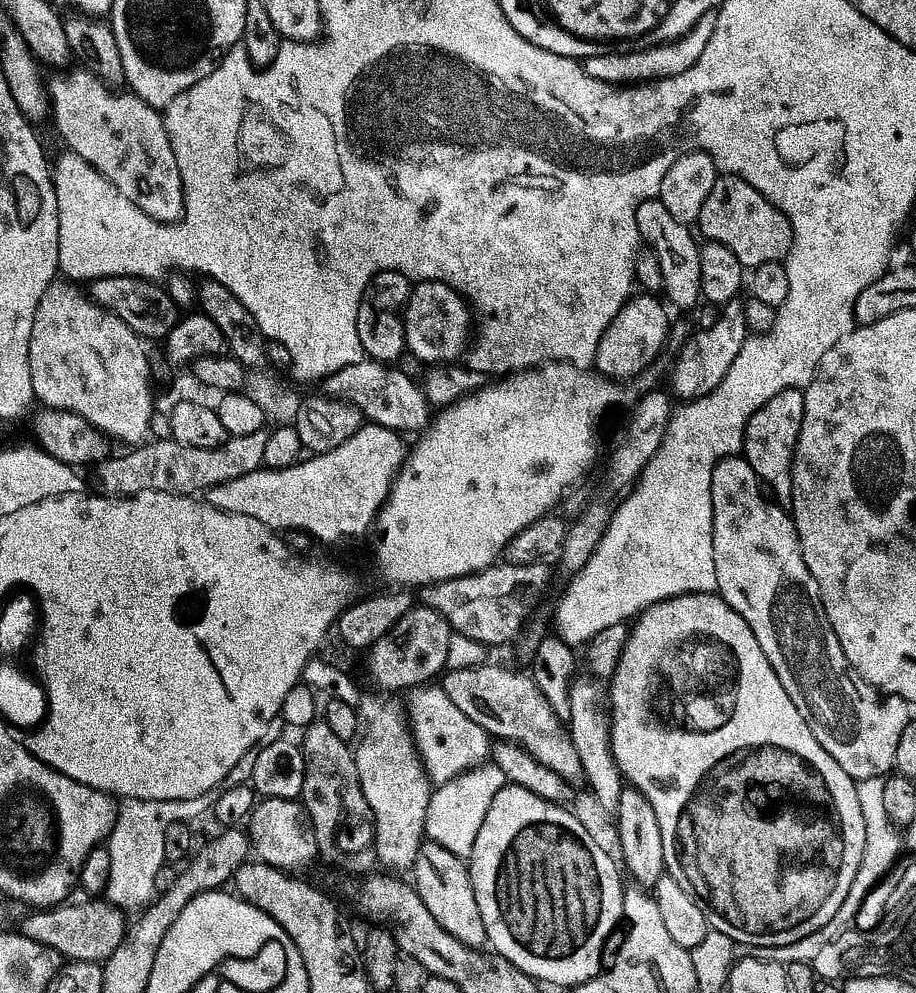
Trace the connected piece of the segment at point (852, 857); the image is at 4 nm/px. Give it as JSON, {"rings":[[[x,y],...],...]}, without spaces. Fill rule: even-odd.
{"rings":[[[816,732],[808,736],[808,740],[800,740],[800,754],[797,758],[802,760],[802,762],[814,762],[814,766],[818,766],[824,772],[826,780],[830,780],[830,786],[832,786],[832,792],[836,796],[836,804],[838,804],[838,810],[840,810],[840,816],[842,816],[842,822],[844,822],[846,866],[842,868],[842,876],[840,876],[840,882],[836,886],[834,896],[828,900],[828,904],[822,910],[822,926],[826,926],[826,922],[835,920],[841,915],[839,912],[843,910],[844,903],[847,902],[848,895],[852,892],[852,887],[857,887],[859,868],[862,866],[863,858],[866,855],[868,824],[867,819],[865,819],[865,811],[862,810],[861,796],[858,794],[858,782],[846,774],[841,766],[838,766],[838,762],[824,748],[824,740]]]}

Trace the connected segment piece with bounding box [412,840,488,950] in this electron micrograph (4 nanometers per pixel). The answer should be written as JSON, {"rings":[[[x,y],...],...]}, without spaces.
{"rings":[[[431,840],[423,841],[419,854],[413,864],[416,876],[414,891],[420,897],[425,913],[435,921],[444,932],[468,948],[481,949],[488,944],[478,904],[474,898],[469,865],[456,857],[443,845]]]}

